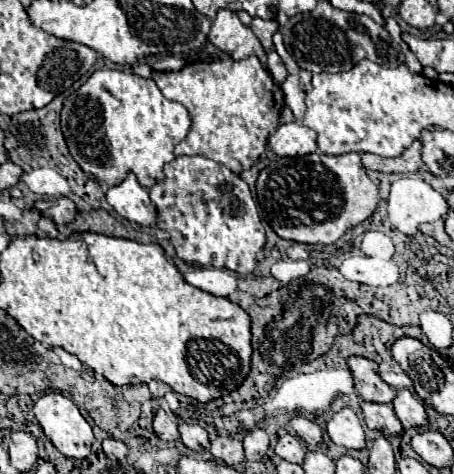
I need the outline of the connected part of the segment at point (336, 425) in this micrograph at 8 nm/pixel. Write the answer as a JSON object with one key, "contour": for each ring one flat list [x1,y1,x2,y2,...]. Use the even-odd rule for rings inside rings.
{"contour":[[344,407,338,411,332,421,328,421,328,435,336,445,342,445,346,449,364,449,364,429,358,419,358,415,350,409]]}

